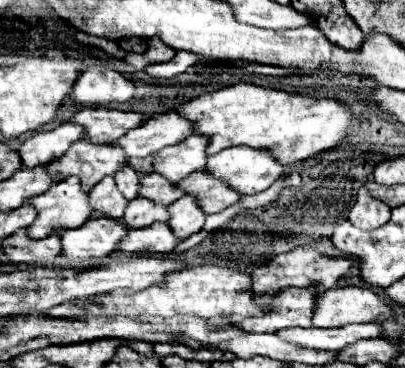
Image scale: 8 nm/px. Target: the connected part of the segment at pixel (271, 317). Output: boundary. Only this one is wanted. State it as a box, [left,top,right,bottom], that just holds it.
[232,288,316,334]

